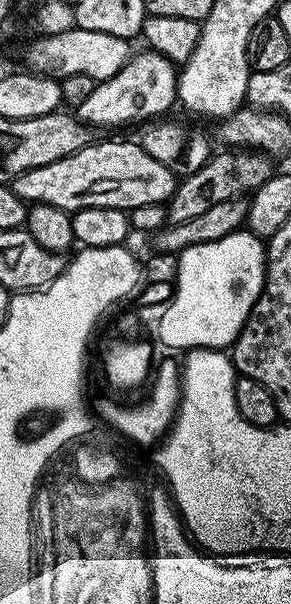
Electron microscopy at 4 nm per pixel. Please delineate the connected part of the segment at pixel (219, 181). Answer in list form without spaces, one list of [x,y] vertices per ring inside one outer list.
[[[221,149],[218,153],[210,154],[207,165],[195,173],[184,176],[173,190],[173,196],[167,204],[167,219],[170,224],[191,221],[191,217],[199,217],[207,209],[219,205],[219,201],[231,201],[260,189],[268,179],[273,178],[274,160],[264,151],[248,149]]]

